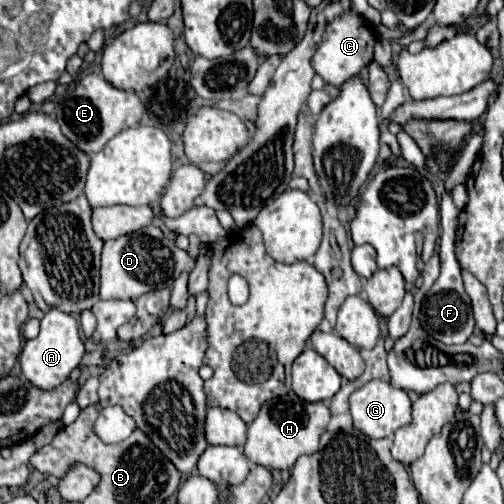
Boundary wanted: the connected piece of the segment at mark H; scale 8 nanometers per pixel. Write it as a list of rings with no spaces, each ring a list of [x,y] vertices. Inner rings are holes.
[[[294,392],[282,398],[266,402],[256,420],[248,426],[248,440],[244,444],[244,454],[248,460],[272,470],[290,470],[302,454],[312,454],[318,448],[318,438],[330,420],[328,406],[324,402],[306,402]]]

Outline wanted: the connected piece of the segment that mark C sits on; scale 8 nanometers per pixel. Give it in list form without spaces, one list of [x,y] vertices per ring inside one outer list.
[[[350,8],[326,24],[322,42],[318,44],[318,48],[312,56],[312,68],[318,76],[322,76],[322,80],[326,84],[342,86],[346,80],[358,76],[360,70],[372,62],[376,40],[378,40],[378,36],[376,36],[374,28],[370,28],[370,22],[360,12]]]

